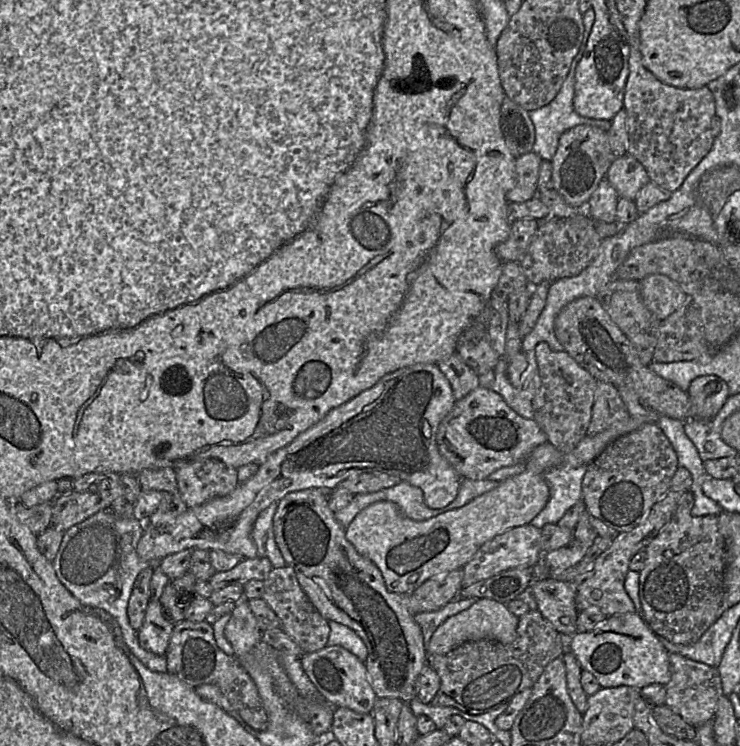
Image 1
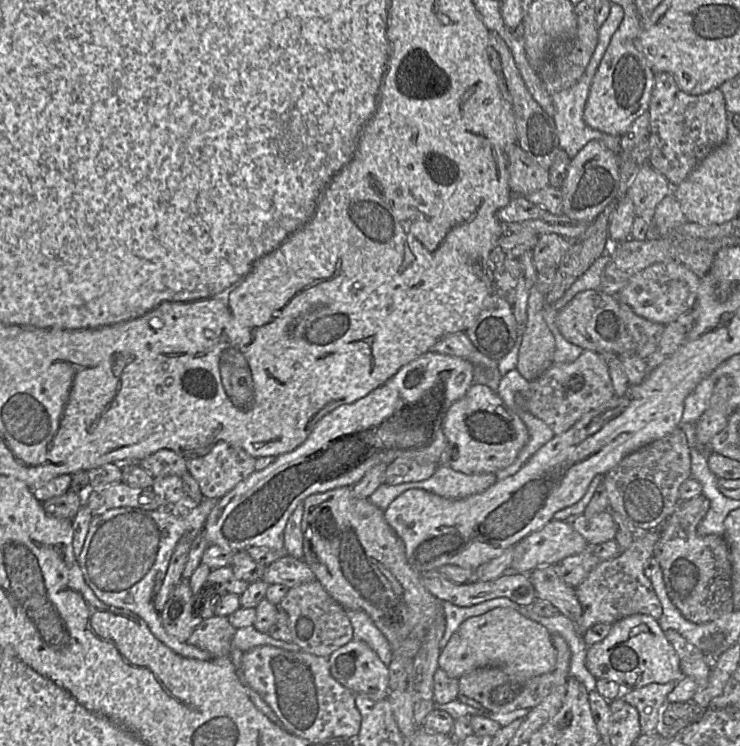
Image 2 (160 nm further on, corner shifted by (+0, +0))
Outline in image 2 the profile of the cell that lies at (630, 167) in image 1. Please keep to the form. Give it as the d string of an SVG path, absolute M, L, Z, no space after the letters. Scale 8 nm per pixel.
M646 164L635 176L627 197L632 199L637 216L654 222L657 205L672 192L674 192L674 187L667 178Z

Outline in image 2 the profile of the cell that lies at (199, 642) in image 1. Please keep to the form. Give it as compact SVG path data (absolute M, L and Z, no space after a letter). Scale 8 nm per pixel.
M213 616L202 620L186 642L209 652L212 659L224 658L228 657L235 631L227 616Z

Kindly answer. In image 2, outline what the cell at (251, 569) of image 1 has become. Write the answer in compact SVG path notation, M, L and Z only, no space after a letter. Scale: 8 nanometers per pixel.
M288 555L268 565L260 581L269 585L281 584L291 588L316 581L316 577L304 561Z

